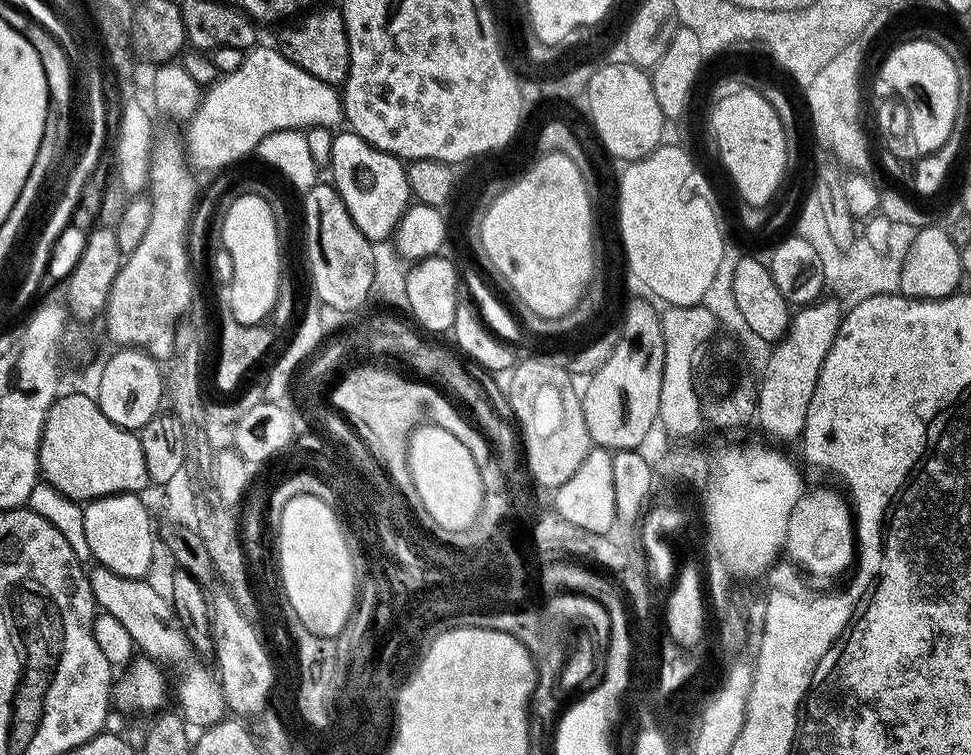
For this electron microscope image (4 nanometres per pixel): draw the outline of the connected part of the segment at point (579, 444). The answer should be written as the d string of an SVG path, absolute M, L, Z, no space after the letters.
M532 356L519 364L520 361L507 379L508 404L516 415L522 456L531 479L555 490L574 475L594 447L583 418L581 393L568 385L574 380L571 371L548 356Z

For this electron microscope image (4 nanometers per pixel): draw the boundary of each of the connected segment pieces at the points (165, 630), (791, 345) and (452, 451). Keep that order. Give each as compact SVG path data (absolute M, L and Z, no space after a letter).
M93 567L88 572L88 581L97 605L103 611L114 614L122 626L134 638L137 649L145 657L155 660L161 666L176 668L180 675L180 685L175 685L174 694L180 698L179 711L193 729L203 730L213 728L226 716L226 705L220 681L214 675L213 669L203 664L201 657L192 648L190 638L180 625L172 608L171 599L165 593L160 593L147 579L135 580L114 574L108 568Z
M821 298L815 304L805 304L791 317L788 331L775 342L768 363L762 368L764 377L758 380L755 423L760 424L761 430L769 436L768 440L777 445L795 445L805 435L810 398L814 398L818 374L826 362L826 354L830 354L834 346L842 319L841 301L828 299Z
M421 423L408 437L408 461L418 498L426 508L428 520L434 522L437 529L458 531L475 527L484 502L486 478L474 454L470 454L454 434L437 424Z

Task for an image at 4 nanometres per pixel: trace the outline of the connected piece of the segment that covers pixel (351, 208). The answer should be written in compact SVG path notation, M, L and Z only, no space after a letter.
M340 130L334 135L334 146L330 154L330 177L354 224L373 242L384 240L395 233L404 211L410 207L412 191L408 185L408 170L399 156L370 146L358 133Z

